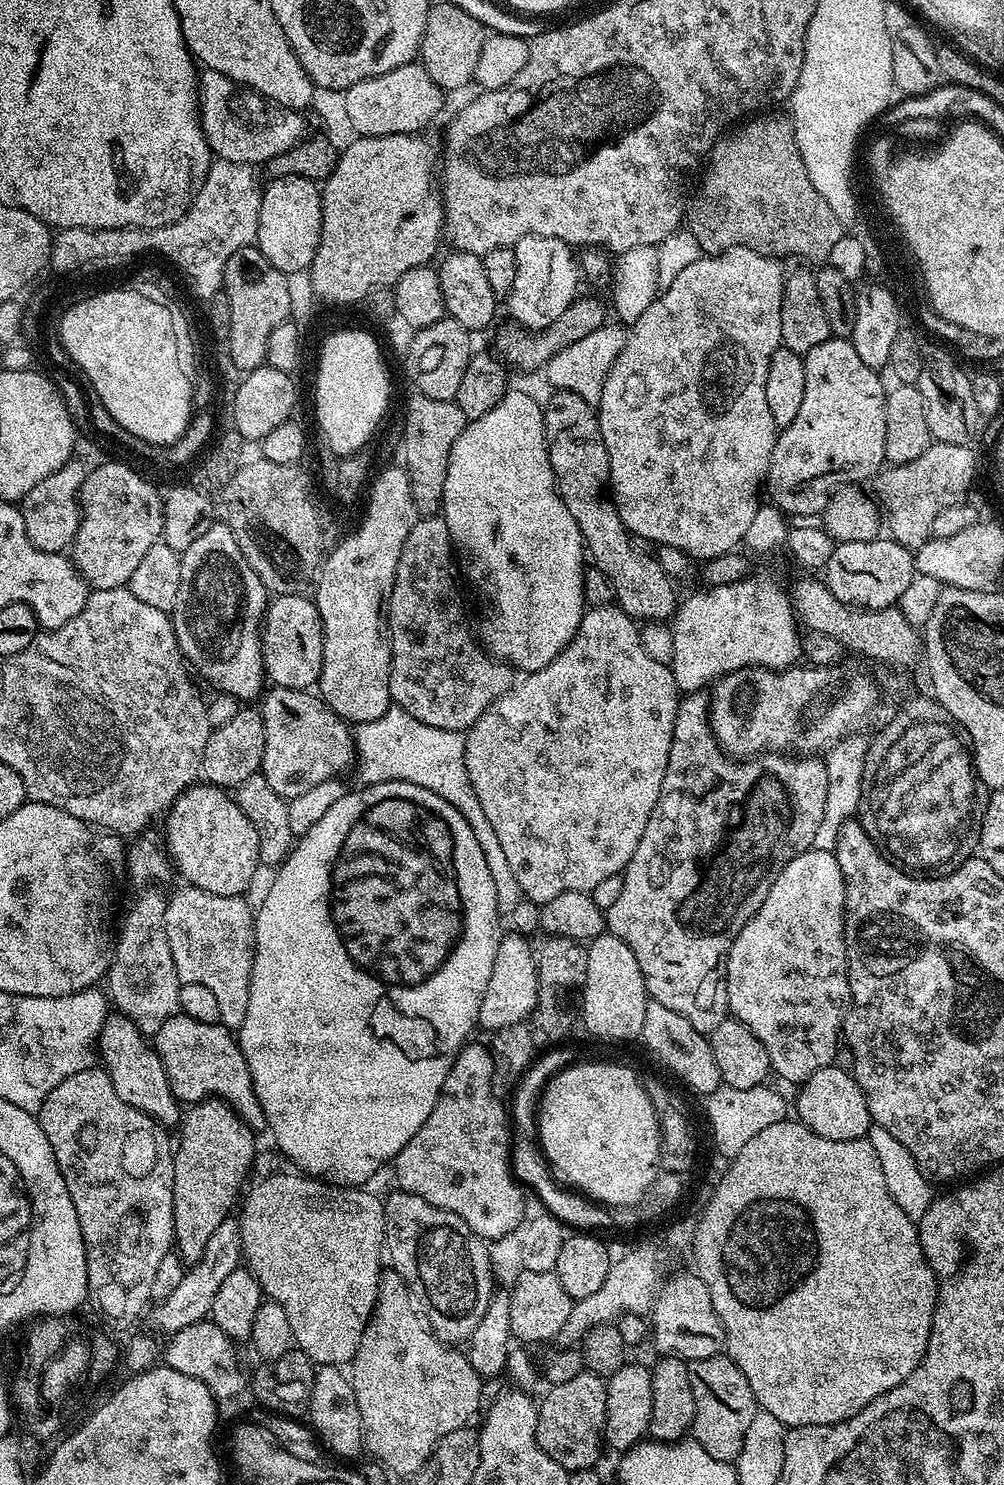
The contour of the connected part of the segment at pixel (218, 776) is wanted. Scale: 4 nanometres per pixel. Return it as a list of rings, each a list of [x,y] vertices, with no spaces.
[[[244,706],[241,712],[233,714],[229,720],[213,727],[208,734],[206,750],[202,750],[200,776],[203,783],[213,784],[215,788],[234,790],[238,782],[250,778],[250,774],[261,771],[264,766],[264,751],[266,750],[266,726],[264,715],[255,707]]]

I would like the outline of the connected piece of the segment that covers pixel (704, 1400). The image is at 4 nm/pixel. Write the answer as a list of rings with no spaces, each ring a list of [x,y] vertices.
[[[727,1354],[693,1360],[688,1364],[690,1370],[690,1387],[694,1389],[694,1422],[691,1439],[710,1454],[710,1458],[735,1462],[742,1450],[742,1442],[746,1442],[746,1430],[750,1421],[758,1411],[754,1394],[750,1390],[750,1382],[746,1382],[746,1374],[738,1370],[738,1366]]]

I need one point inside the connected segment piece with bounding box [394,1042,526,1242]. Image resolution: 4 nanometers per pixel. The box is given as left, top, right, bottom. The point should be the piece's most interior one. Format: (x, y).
(459, 1161)

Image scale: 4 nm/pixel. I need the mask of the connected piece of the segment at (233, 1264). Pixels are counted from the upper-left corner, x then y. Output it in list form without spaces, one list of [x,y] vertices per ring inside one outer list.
[[[229,1218],[222,1222],[222,1226],[218,1226],[218,1230],[214,1230],[214,1234],[210,1234],[210,1242],[206,1242],[204,1256],[199,1264],[185,1271],[182,1282],[178,1282],[176,1289],[171,1291],[170,1298],[159,1301],[151,1309],[152,1324],[157,1328],[155,1331],[171,1334],[182,1330],[182,1326],[194,1326],[198,1321],[205,1319],[211,1313],[214,1294],[218,1294],[218,1286],[222,1286],[222,1282],[226,1282],[226,1278],[230,1278],[232,1271],[241,1267],[241,1264],[240,1221]]]

